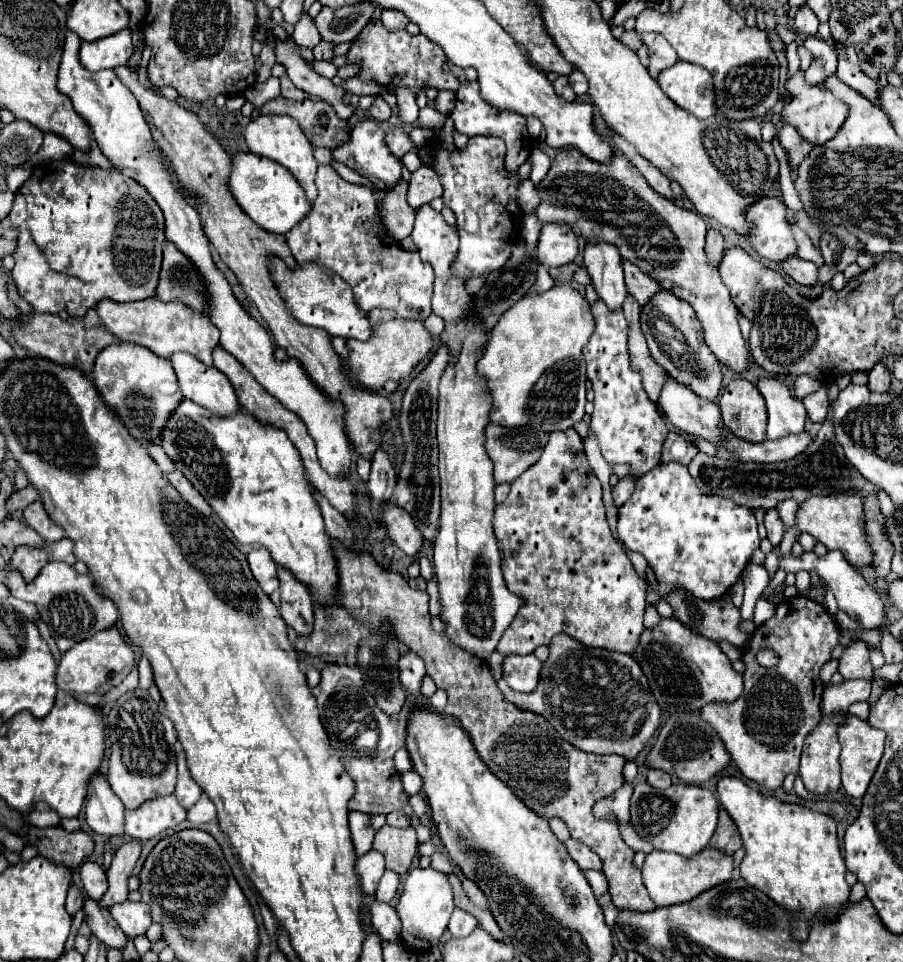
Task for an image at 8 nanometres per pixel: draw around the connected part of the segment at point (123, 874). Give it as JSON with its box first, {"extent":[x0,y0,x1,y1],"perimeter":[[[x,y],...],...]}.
{"extent":[100,840,140,910],"perimeter":[[[136,840],[126,842],[116,850],[112,866],[106,870],[110,888],[100,900],[102,908],[108,910],[114,904],[126,902],[126,898],[128,898],[128,878],[132,876],[132,870],[136,866],[138,858],[140,858],[140,842],[136,842]]]}

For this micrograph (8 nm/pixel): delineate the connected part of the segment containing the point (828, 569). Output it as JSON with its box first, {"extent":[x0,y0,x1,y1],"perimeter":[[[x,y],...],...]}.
{"extent":[780,552,886,630],"perimeter":[[[806,552],[802,554],[802,558],[780,558],[780,568],[784,568],[786,572],[798,572],[798,570],[816,570],[818,576],[828,584],[828,588],[832,590],[832,594],[836,596],[838,608],[842,612],[846,612],[852,620],[856,620],[862,628],[874,630],[880,628],[886,622],[886,610],[884,610],[884,602],[878,596],[878,592],[864,580],[862,572],[854,566],[850,566],[846,562],[846,558],[842,556],[842,552],[826,552],[826,556],[816,556],[814,552]]]}

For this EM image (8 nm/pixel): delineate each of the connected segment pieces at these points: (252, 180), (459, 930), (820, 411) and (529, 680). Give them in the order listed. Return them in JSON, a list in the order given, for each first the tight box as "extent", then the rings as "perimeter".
[{"extent":[230,152,312,234],"perimeter":[[[240,152],[234,156],[234,176],[230,176],[230,186],[238,204],[242,204],[242,210],[258,226],[276,234],[290,232],[302,218],[308,216],[312,208],[312,202],[306,198],[306,192],[288,168],[282,168],[270,158],[254,156],[252,152]]]},{"extent":[448,908,478,938],"perimeter":[[[454,908],[452,916],[450,916],[450,922],[448,922],[448,932],[454,938],[460,938],[460,936],[468,936],[476,926],[478,926],[478,920],[474,920],[468,912],[464,912],[460,908]]]},{"extent":[802,384,830,422],"perimeter":[[[822,384],[820,390],[804,396],[804,400],[802,400],[812,422],[822,422],[826,418],[826,410],[828,410],[828,404],[830,404],[828,388],[830,388],[830,384]]]},{"extent":[504,654,542,692],"perimeter":[[[530,654],[530,656],[506,656],[504,660],[504,680],[508,686],[516,692],[534,692],[540,680],[542,662]]]}]

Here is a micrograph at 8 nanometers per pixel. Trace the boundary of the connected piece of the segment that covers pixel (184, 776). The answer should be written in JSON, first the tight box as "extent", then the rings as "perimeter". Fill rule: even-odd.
{"extent":[176,750,202,808],"perimeter":[[[180,750],[176,754],[176,762],[178,762],[178,782],[176,782],[176,798],[184,808],[190,808],[192,804],[196,804],[202,796],[200,786],[190,778],[188,768],[186,768],[186,756]]]}

